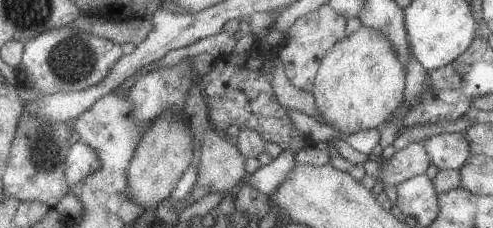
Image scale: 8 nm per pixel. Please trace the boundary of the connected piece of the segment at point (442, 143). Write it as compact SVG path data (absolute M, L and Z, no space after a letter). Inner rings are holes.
M443 133L423 142L431 163L440 170L459 170L472 154L464 133Z

